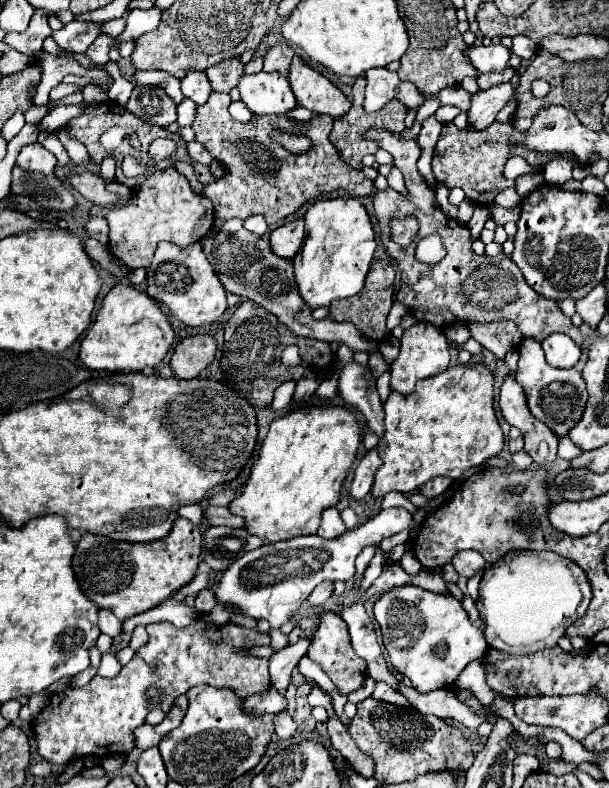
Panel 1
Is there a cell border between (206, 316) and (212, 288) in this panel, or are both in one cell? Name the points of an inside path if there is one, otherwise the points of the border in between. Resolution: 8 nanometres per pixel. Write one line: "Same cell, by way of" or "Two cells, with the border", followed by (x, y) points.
Same cell, by way of (209, 303)

